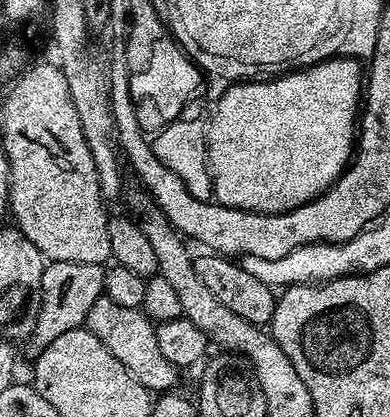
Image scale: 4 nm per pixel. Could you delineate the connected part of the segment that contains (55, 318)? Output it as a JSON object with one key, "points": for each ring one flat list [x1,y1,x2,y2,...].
{"points":[[57,261,48,262,44,266,37,325,33,325,33,333,25,341,28,360,34,361,42,351,49,349,49,345,53,345,53,341,57,341,61,333,69,333,69,329,77,329,86,324,93,301,97,301,103,294,104,274,104,268,98,263]]}

